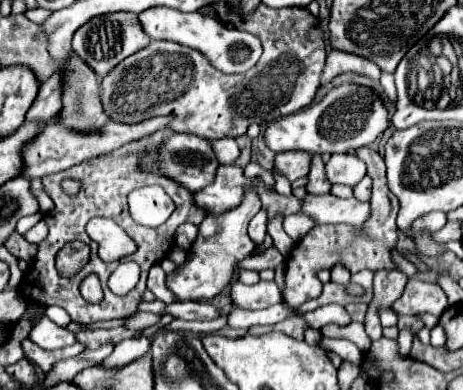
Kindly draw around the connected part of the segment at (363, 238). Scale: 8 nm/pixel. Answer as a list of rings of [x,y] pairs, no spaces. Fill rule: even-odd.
[[[362,147],[356,155],[366,163],[368,175],[372,177],[372,197],[370,197],[370,217],[362,227],[352,225],[316,225],[310,229],[290,251],[286,259],[286,285],[284,285],[284,301],[290,307],[300,307],[304,301],[314,299],[322,293],[322,283],[318,281],[318,271],[332,269],[334,265],[344,265],[350,273],[358,273],[362,269],[370,271],[394,271],[396,263],[392,259],[392,249],[396,249],[398,233],[396,233],[396,197],[386,187],[386,165],[384,159],[370,147]]]

